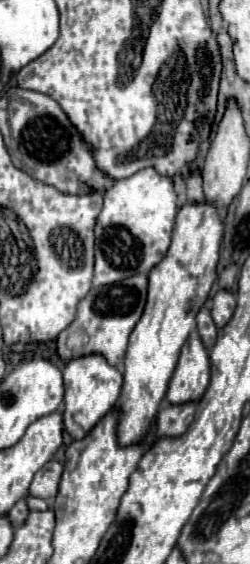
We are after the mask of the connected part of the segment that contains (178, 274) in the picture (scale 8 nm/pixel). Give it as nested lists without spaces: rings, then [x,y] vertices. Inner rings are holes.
[[[186,203],[182,209],[178,209],[176,215],[176,227],[172,233],[172,245],[168,247],[166,255],[158,265],[154,265],[148,273],[148,301],[144,307],[144,313],[140,321],[136,323],[134,331],[130,333],[130,343],[126,351],[126,367],[124,367],[124,387],[118,399],[118,407],[122,409],[122,419],[118,425],[118,441],[120,445],[132,445],[140,443],[148,437],[150,423],[154,421],[160,401],[166,395],[168,381],[174,373],[174,367],[178,363],[178,351],[182,349],[182,343],[188,339],[190,331],[196,329],[196,315],[204,307],[210,289],[216,281],[216,267],[220,257],[220,243],[224,237],[224,219],[218,207],[208,203]]]

